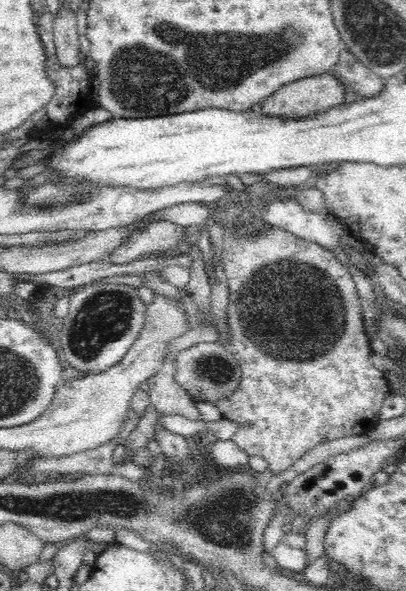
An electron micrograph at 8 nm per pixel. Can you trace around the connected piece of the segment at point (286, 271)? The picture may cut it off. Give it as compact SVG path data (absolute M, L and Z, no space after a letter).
M273 227L260 229L258 234L237 235L231 230L226 230L223 238L222 266L224 274L228 279L229 301L226 307L228 327L232 341L225 345L227 351L233 353L233 357L241 365L241 384L239 388L225 400L219 400L215 406L220 410L223 418L240 424L241 428L232 436L236 445L250 456L261 456L269 463L268 470L274 474L279 474L293 466L309 450L337 438L345 436L359 436L367 434L375 424L381 406L389 400L389 388L383 376L384 371L373 366L371 355L374 354L365 334L363 308L361 298L357 293L357 286L353 281L353 276L343 264L340 264L333 252L323 248L316 242L297 238L293 234Z

